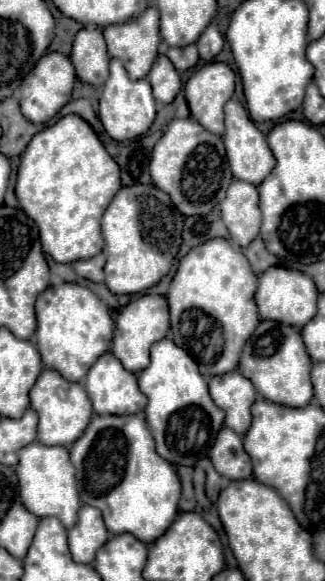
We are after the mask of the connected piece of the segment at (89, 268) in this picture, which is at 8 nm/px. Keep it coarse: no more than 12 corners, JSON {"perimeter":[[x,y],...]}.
{"perimeter":[[105,255],[73,263],[79,277],[103,281]]}

